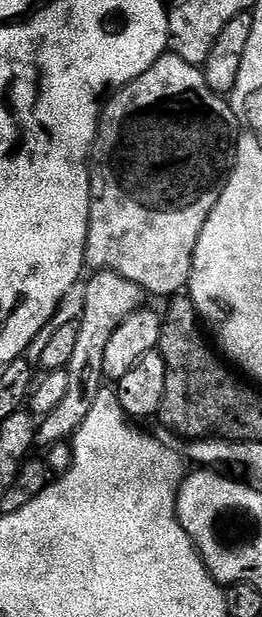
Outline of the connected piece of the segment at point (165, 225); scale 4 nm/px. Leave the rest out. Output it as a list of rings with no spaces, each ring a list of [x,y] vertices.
[[[172,54],[160,56],[154,64],[139,78],[116,89],[104,101],[101,120],[97,123],[97,136],[93,139],[93,150],[89,157],[89,229],[87,230],[87,246],[85,247],[85,263],[90,269],[114,272],[131,282],[135,282],[146,293],[154,292],[157,296],[173,298],[177,292],[186,287],[193,265],[193,255],[199,242],[199,234],[211,214],[211,210],[219,202],[221,191],[233,170],[235,159],[235,117],[230,101],[224,96],[215,94],[207,86],[204,71],[198,65],[183,62],[183,58]]]

